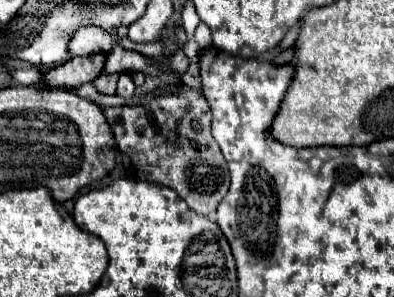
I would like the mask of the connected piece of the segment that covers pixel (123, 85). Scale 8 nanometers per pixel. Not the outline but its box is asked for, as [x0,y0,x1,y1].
[117,72,135,98]

